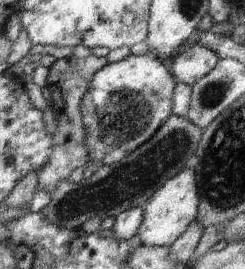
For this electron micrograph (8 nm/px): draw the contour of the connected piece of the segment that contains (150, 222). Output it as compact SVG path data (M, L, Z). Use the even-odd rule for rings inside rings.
M194 168L182 169L168 179L143 208L143 219L136 238L139 244L147 247L171 247L172 243L196 220L198 212L198 193Z

